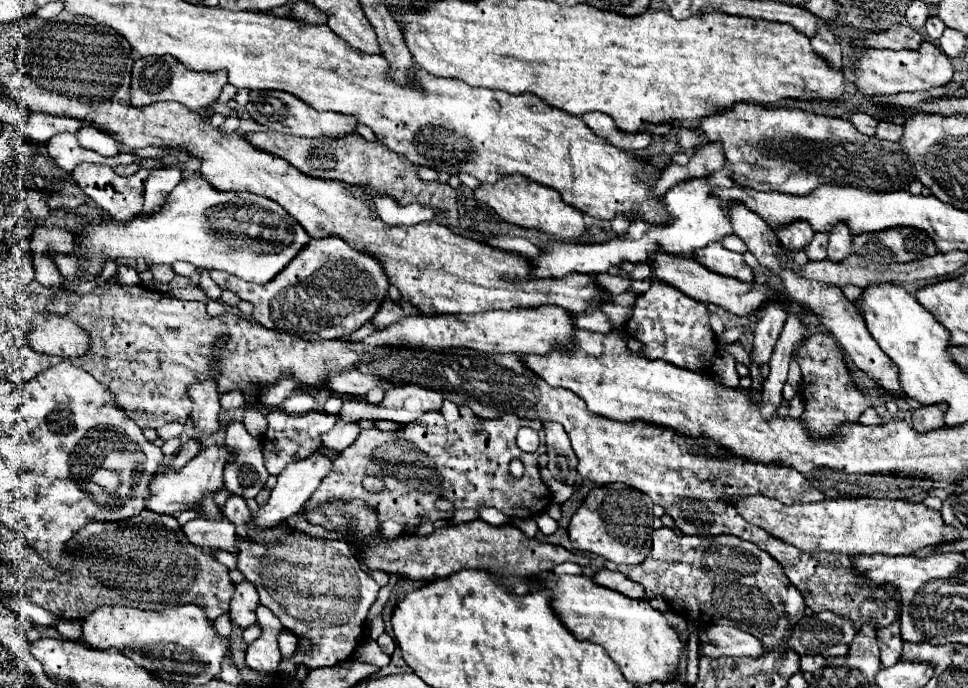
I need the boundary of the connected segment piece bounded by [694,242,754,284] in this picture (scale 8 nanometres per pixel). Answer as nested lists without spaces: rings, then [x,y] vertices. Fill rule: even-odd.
[[[712,242],[704,248],[700,248],[694,258],[704,264],[706,268],[710,268],[712,272],[718,272],[722,276],[730,276],[730,278],[738,278],[744,282],[754,282],[754,272],[752,268],[748,268],[748,264],[744,264],[742,254],[726,250],[724,246],[720,246],[718,242]]]

